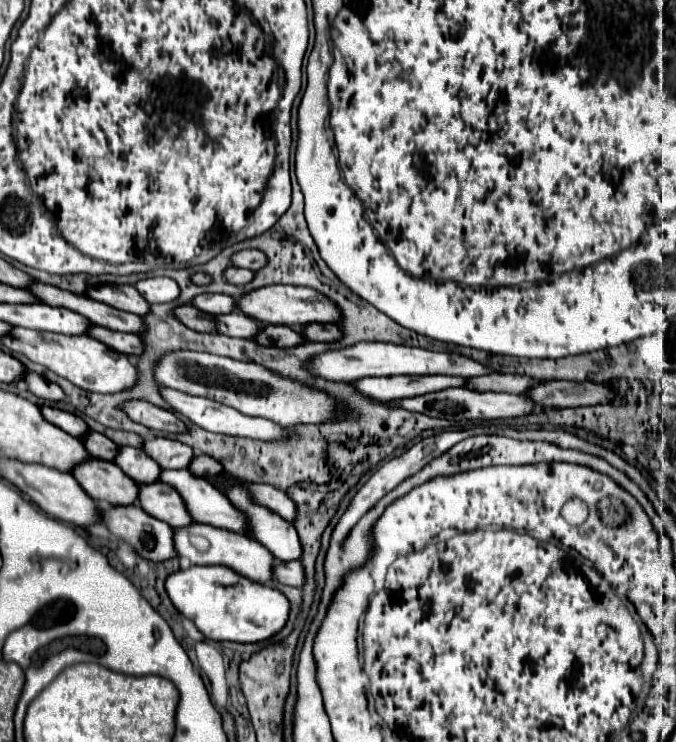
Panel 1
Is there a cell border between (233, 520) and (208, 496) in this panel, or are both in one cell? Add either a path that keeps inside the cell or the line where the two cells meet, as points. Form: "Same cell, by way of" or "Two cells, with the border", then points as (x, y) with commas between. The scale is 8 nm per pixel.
Same cell, by way of (233, 519)

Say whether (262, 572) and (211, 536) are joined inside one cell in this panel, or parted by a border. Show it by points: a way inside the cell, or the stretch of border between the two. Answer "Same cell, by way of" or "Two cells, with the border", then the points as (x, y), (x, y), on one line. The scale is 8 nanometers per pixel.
Same cell, by way of (256, 557)

